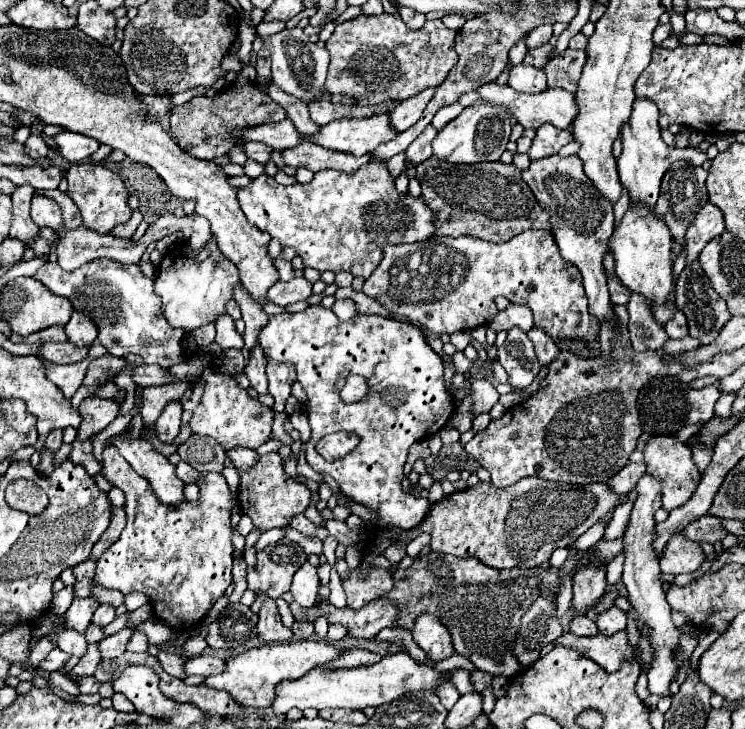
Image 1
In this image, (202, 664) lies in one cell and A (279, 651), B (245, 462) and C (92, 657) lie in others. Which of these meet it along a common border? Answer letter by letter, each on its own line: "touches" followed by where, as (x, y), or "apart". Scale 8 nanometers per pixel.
A: touches (219, 673)
B: apart
C: apart

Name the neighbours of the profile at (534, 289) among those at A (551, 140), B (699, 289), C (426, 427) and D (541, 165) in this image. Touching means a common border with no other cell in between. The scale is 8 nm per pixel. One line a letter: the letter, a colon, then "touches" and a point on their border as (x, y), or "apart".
A: apart
B: apart
C: touches (408, 321)
D: touches (580, 277)

